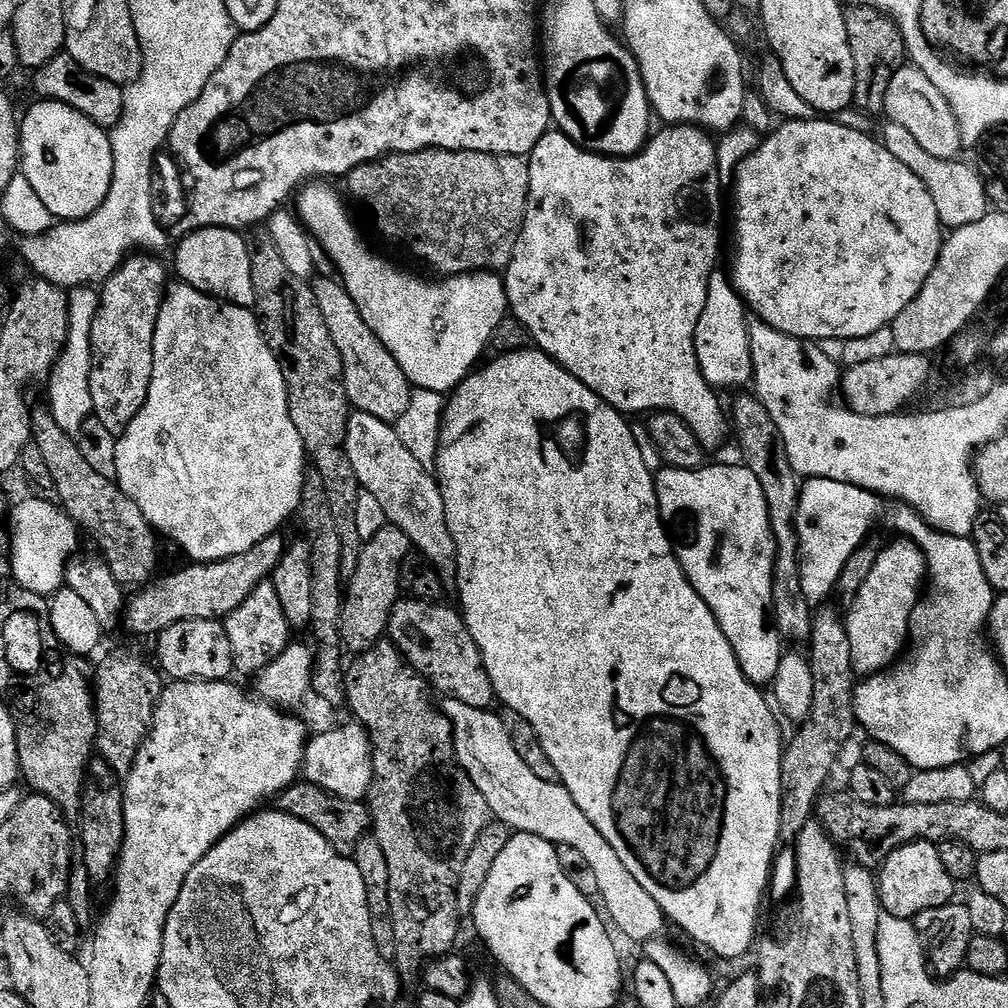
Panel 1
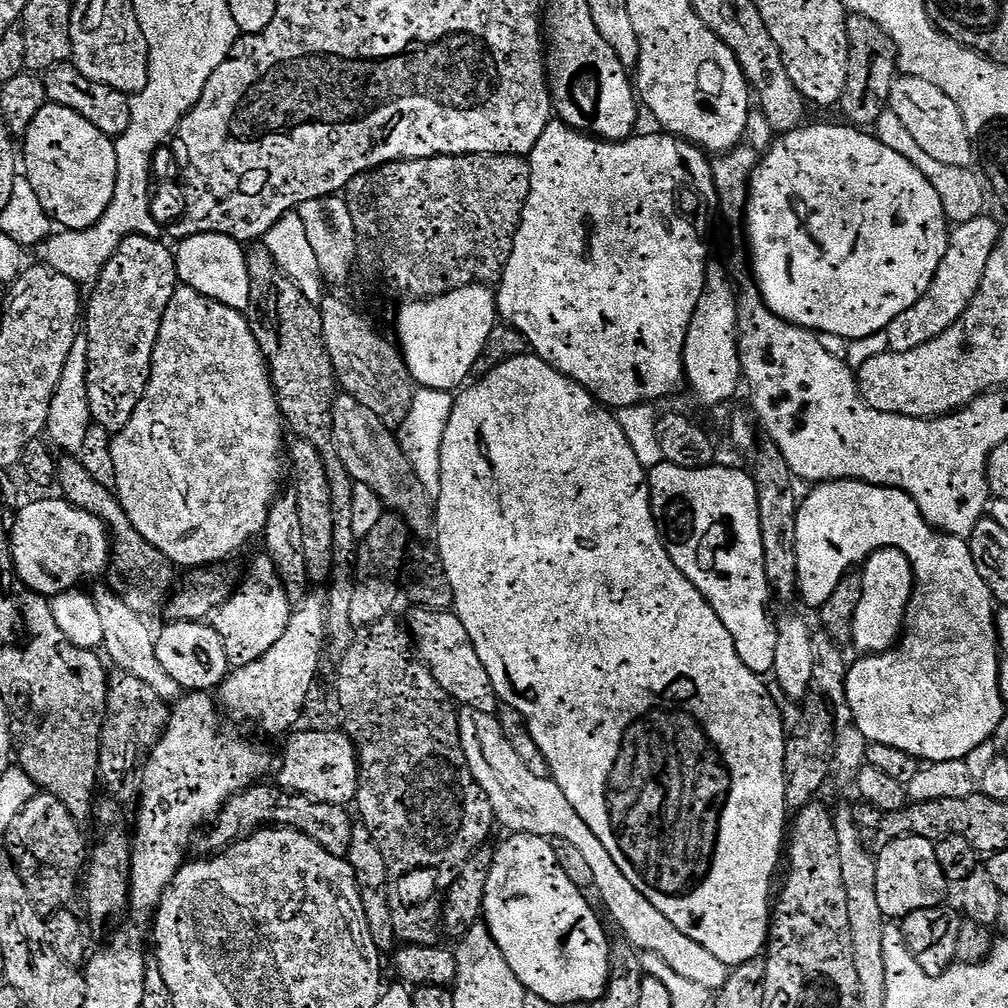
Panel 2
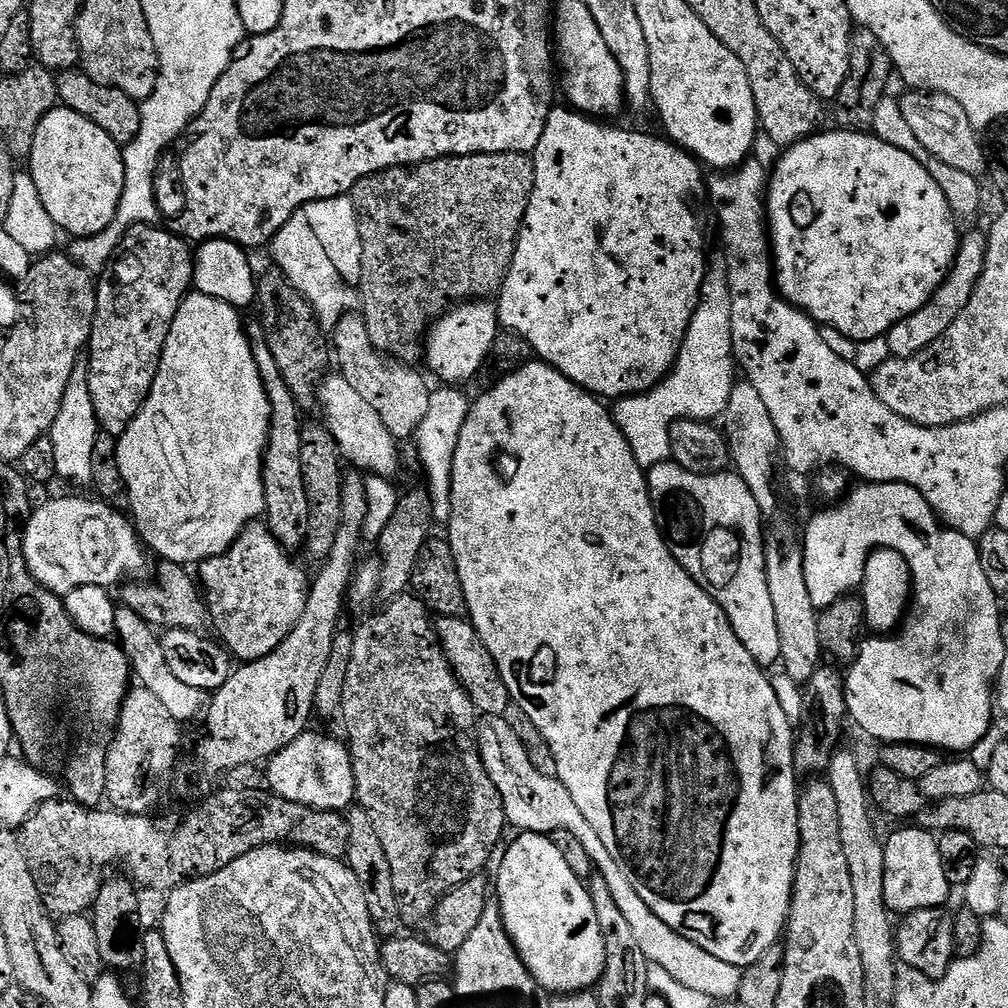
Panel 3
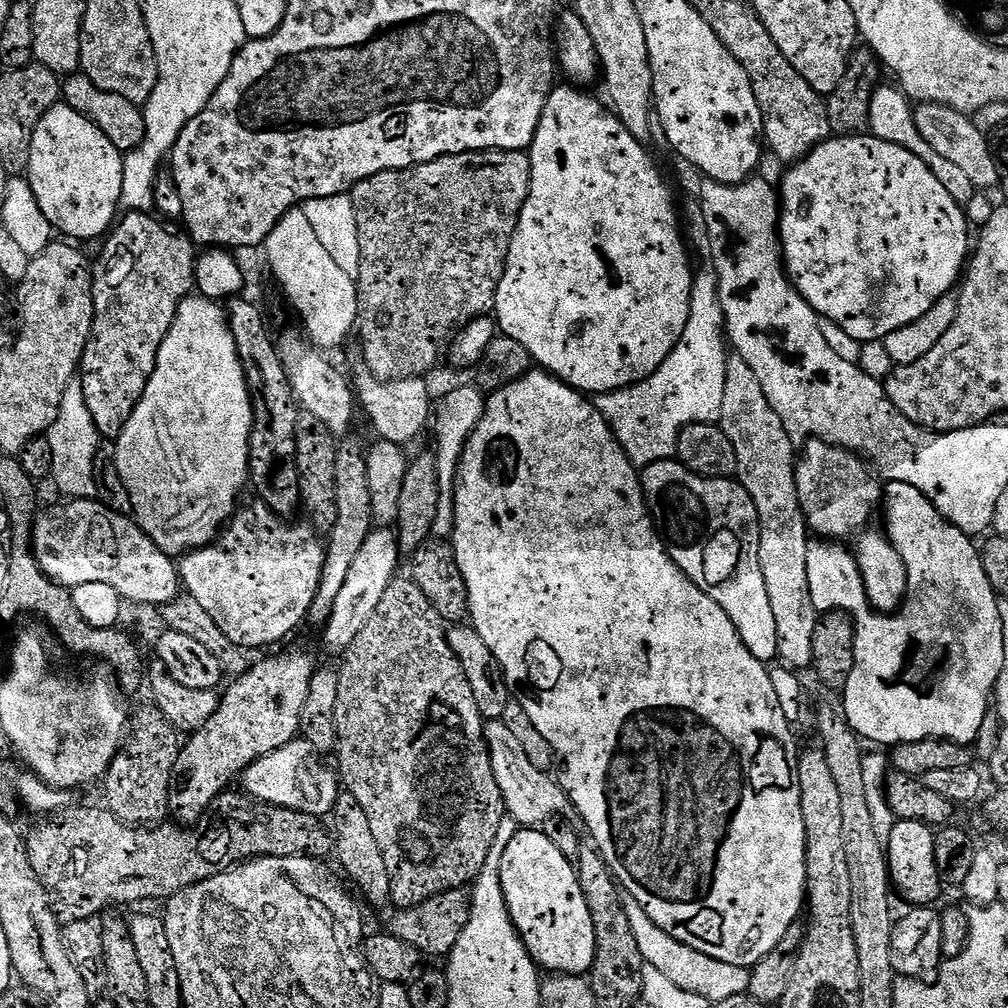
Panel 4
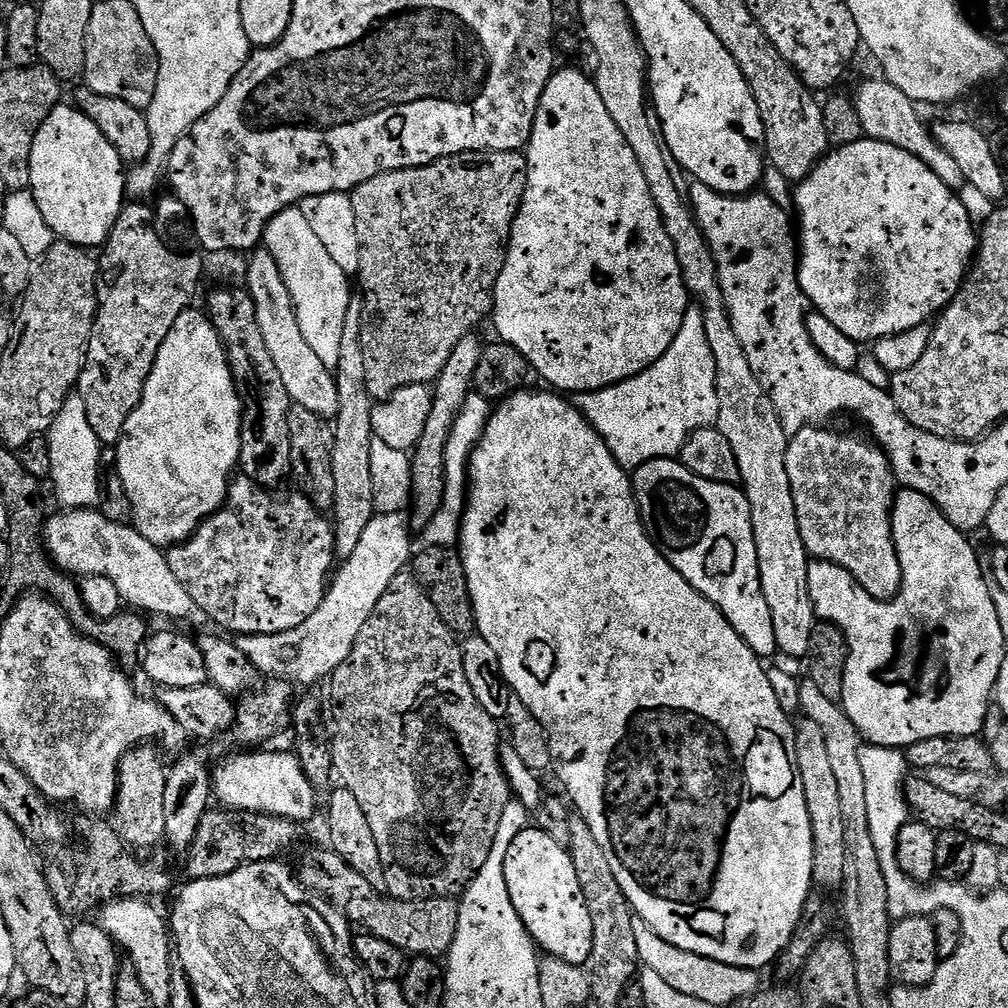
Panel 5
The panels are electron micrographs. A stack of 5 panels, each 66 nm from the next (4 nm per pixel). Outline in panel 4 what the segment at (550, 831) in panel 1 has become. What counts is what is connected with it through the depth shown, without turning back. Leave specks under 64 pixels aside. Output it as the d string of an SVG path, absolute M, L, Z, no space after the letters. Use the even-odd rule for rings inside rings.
M492 718L485 723L484 740L488 743L494 778L498 782L498 790L502 790L507 815L515 820L517 825L543 826L552 816L569 815L568 795L548 772L534 768L520 739L513 735L500 718ZM630 895L624 896L624 909L626 918L630 918L630 930L634 930L634 939L638 942L638 950L642 954L644 963L654 966L654 970L659 970L666 978L670 978L670 982L674 982L674 986L678 986L682 990L690 990L690 994L698 994L713 1005L726 998L742 996L748 992L751 982L749 969L734 966L730 962L718 962L718 958L710 958L698 950L670 938L670 934L666 934L666 930L662 930L662 926L654 923L650 914L646 914L646 910L642 910L640 903Z

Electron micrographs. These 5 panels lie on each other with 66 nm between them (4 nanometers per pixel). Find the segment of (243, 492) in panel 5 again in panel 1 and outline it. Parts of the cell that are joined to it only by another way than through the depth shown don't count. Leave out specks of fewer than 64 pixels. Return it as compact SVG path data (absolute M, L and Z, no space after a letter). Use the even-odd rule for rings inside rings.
M271 582L256 587L250 594L250 598L246 598L246 602L238 606L238 610L224 617L222 623L226 630L226 638L230 638L233 669L249 678L259 676L261 670L270 666L270 662L274 662L274 658L278 658L285 652L290 643L288 619L282 610L278 590Z

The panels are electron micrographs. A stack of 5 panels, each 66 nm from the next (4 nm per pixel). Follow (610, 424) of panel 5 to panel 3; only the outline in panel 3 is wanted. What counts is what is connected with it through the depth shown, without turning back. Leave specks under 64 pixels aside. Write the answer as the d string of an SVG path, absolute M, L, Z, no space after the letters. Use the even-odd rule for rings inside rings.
M723 255L708 256L700 301L690 318L686 338L672 371L641 396L625 396L611 405L612 419L622 430L634 458L646 470L663 464L672 455L670 430L679 420L715 421L723 417L732 387L738 382L738 368L732 350L732 307L730 286Z

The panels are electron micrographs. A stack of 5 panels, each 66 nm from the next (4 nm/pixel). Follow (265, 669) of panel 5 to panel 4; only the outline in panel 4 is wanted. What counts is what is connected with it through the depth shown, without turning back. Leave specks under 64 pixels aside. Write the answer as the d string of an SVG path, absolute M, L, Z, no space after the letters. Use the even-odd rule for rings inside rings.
M377 527L366 538L362 550L358 550L354 562L350 562L350 574L342 586L342 594L338 594L338 602L334 602L334 610L328 623L323 625L324 644L330 651L342 654L352 645L354 638L362 634L362 626L370 622L374 610L378 610L378 602L382 602L382 594L397 579L396 567L400 564L402 553L396 541L396 533L391 527Z

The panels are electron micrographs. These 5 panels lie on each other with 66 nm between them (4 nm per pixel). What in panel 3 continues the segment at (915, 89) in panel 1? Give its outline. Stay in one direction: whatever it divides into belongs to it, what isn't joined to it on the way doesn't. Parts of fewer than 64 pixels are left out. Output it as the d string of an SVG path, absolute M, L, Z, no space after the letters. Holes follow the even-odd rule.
M908 90L905 93L905 96L899 97L902 118L906 126L910 126L917 145L928 151L938 162L954 166L954 170L962 170L962 174L983 177L988 166L986 148L981 137L980 140L976 137L979 136L977 129L966 118L966 110L962 110L954 98L946 98L941 92Z

